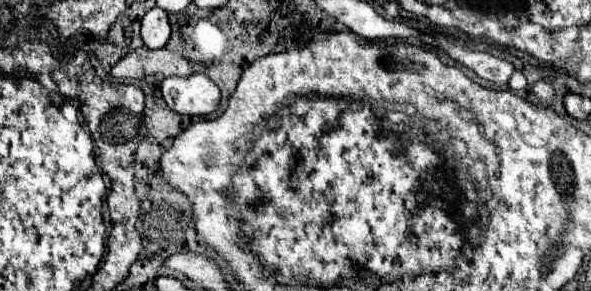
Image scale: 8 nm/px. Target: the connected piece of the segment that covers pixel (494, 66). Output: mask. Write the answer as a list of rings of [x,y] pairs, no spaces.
[[[460,48],[460,50],[456,50],[454,60],[468,66],[470,70],[474,70],[480,78],[492,80],[496,84],[508,84],[512,72],[514,72],[514,66],[510,62],[490,56],[488,52],[468,52],[468,50]]]

